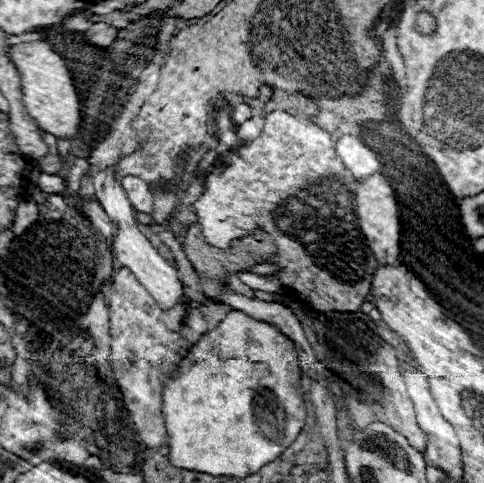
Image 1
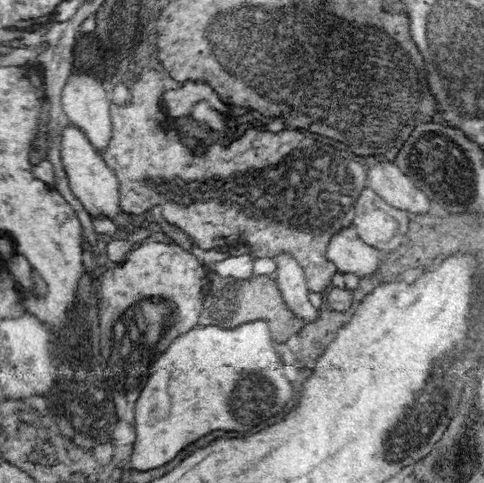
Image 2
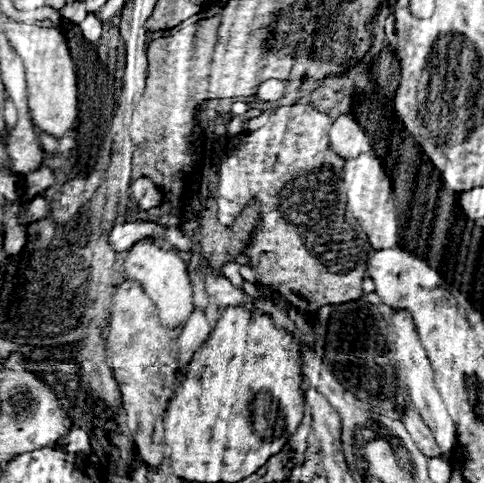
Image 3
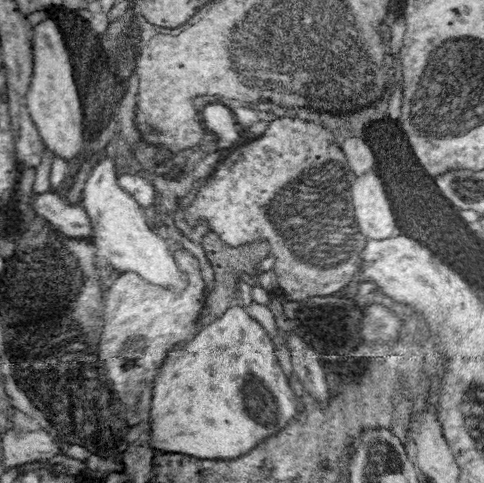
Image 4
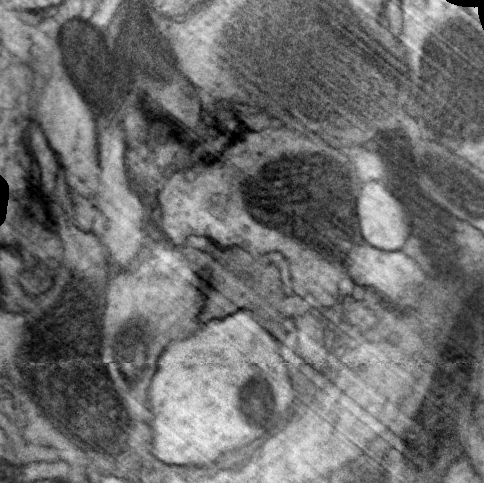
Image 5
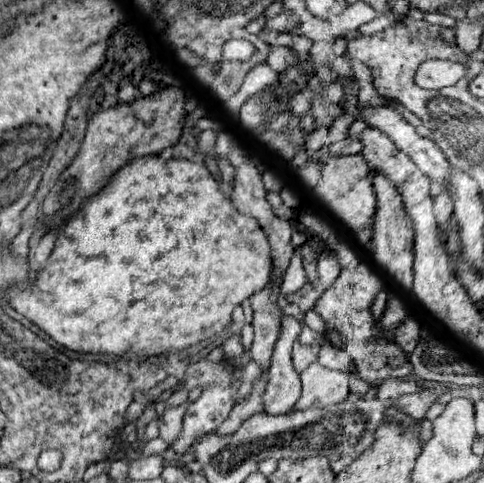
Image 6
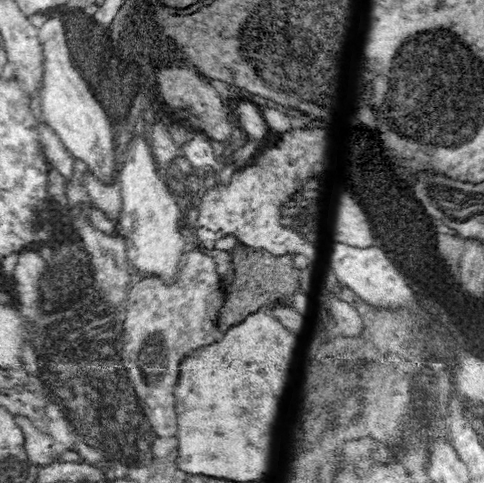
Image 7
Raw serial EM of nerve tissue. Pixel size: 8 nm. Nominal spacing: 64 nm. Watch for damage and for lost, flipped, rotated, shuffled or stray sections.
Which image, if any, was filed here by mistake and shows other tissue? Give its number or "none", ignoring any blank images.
6

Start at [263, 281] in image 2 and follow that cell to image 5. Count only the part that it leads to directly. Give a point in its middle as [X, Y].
[232, 289]

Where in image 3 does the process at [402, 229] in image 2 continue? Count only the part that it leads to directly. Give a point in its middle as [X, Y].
[369, 191]

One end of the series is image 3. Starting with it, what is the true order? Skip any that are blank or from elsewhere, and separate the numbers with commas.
3, 1, 4, 7, 5, 2

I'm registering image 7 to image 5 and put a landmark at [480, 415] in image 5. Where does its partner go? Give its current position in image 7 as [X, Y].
[474, 420]

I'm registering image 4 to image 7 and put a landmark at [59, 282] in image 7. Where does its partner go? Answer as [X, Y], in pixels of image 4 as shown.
[27, 284]

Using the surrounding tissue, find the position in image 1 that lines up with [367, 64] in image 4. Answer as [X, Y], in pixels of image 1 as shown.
[362, 64]

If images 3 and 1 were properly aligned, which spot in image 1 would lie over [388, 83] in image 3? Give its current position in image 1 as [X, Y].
[389, 99]

